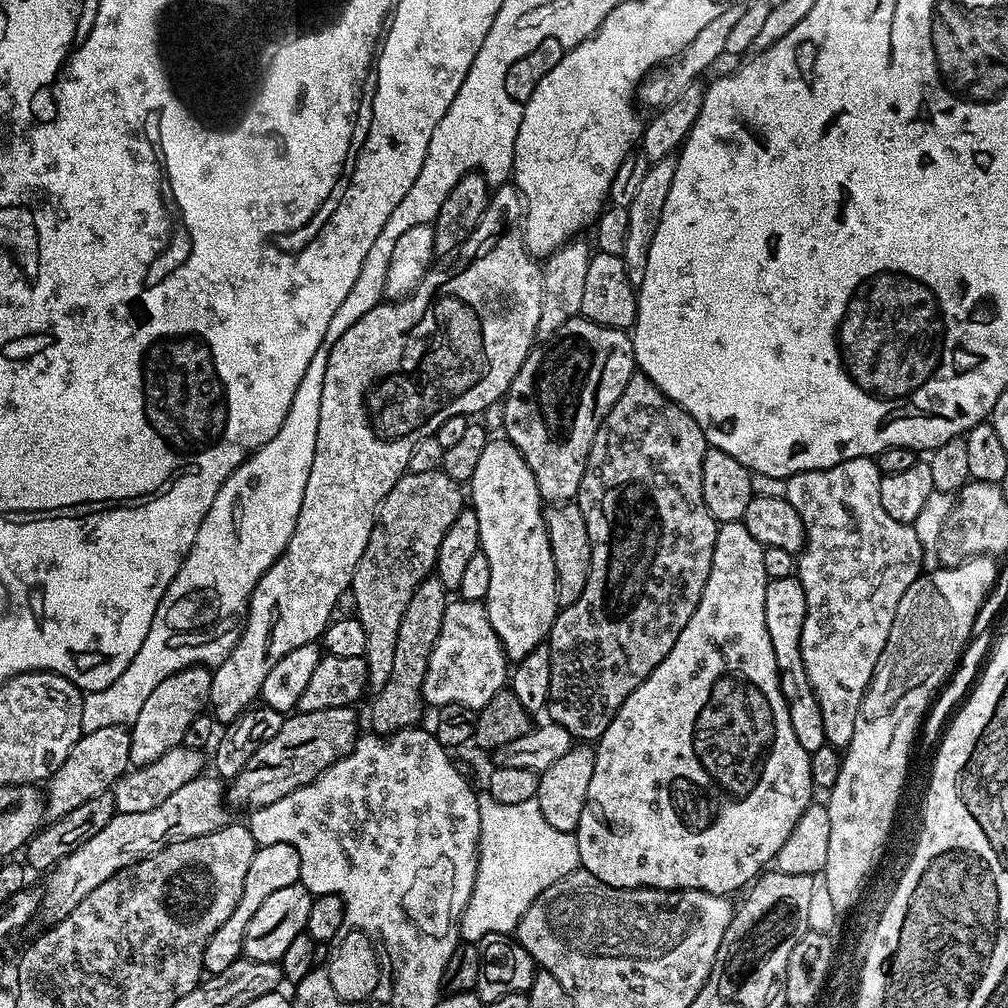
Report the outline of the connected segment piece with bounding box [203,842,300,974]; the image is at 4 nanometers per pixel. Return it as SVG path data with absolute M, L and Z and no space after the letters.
M278 842L257 847L254 858L250 862L250 870L246 870L242 898L238 902L238 906L234 906L234 914L230 914L230 918L226 918L226 922L222 922L222 926L218 926L206 942L203 971L215 974L226 970L226 966L234 966L234 962L241 959L246 938L246 926L250 926L250 918L254 918L258 906L262 906L262 902L266 902L266 898L270 898L270 894L274 894L274 890L282 890L282 886L295 884L299 878L300 855L293 844Z

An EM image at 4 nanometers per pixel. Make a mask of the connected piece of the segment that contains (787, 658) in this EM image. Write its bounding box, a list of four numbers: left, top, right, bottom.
[766,575,825,753]

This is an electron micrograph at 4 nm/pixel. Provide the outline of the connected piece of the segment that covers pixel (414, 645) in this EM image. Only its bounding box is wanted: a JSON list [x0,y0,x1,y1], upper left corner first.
[370,574,448,734]

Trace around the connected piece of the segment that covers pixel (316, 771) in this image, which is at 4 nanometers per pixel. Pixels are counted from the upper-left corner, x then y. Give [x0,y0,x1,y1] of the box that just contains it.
[227,706,358,810]

